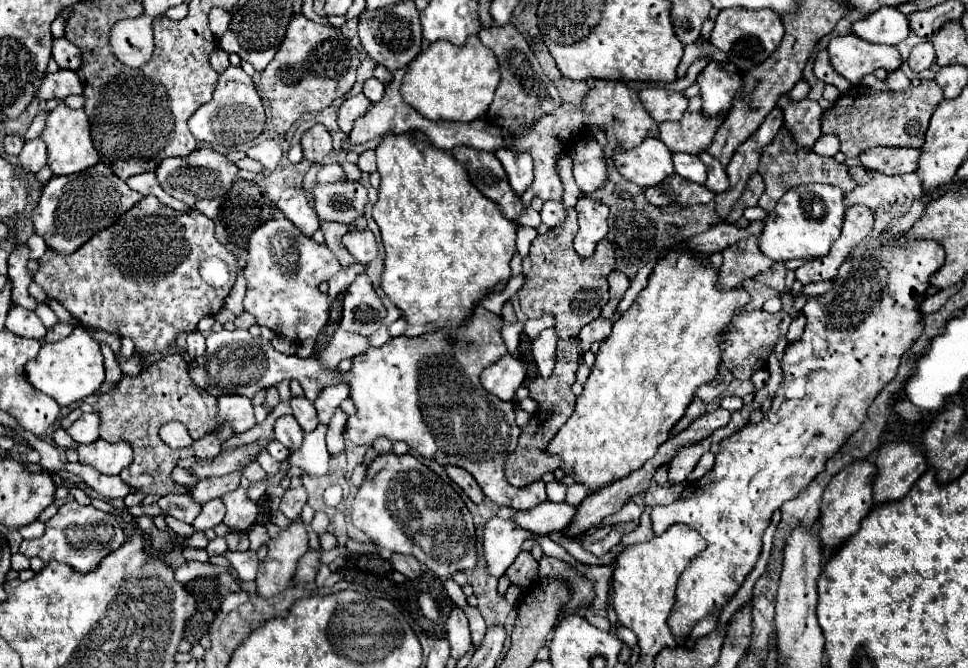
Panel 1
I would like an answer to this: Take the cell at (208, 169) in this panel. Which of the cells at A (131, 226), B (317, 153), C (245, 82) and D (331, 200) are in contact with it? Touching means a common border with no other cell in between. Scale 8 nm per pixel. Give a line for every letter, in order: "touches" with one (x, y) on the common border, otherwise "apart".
A: touches (203, 214)
B: apart
C: touches (206, 144)
D: apart

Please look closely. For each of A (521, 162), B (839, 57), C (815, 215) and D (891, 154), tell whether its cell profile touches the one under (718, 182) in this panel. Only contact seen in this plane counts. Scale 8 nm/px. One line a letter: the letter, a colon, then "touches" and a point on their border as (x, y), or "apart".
A: apart
B: apart
C: apart
D: apart

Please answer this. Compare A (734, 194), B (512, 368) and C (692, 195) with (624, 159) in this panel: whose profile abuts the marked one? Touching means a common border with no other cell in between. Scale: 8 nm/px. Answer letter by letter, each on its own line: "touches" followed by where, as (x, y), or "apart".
A: apart
B: apart
C: touches (659, 182)

